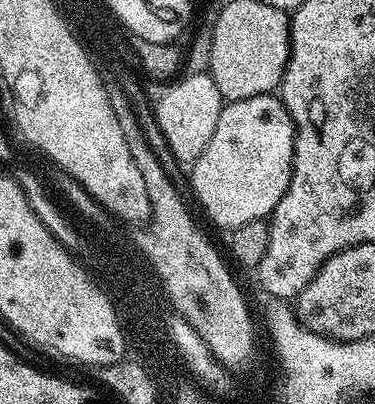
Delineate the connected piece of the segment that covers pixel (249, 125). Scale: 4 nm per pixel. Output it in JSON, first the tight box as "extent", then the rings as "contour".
{"extent":[191,93,293,231],"contour":[[[273,93],[255,95],[251,99],[239,99],[222,104],[219,123],[215,123],[215,135],[211,143],[191,165],[191,193],[197,196],[205,213],[225,231],[232,231],[243,223],[268,218],[274,207],[283,199],[293,174],[293,120],[280,96]]]}

